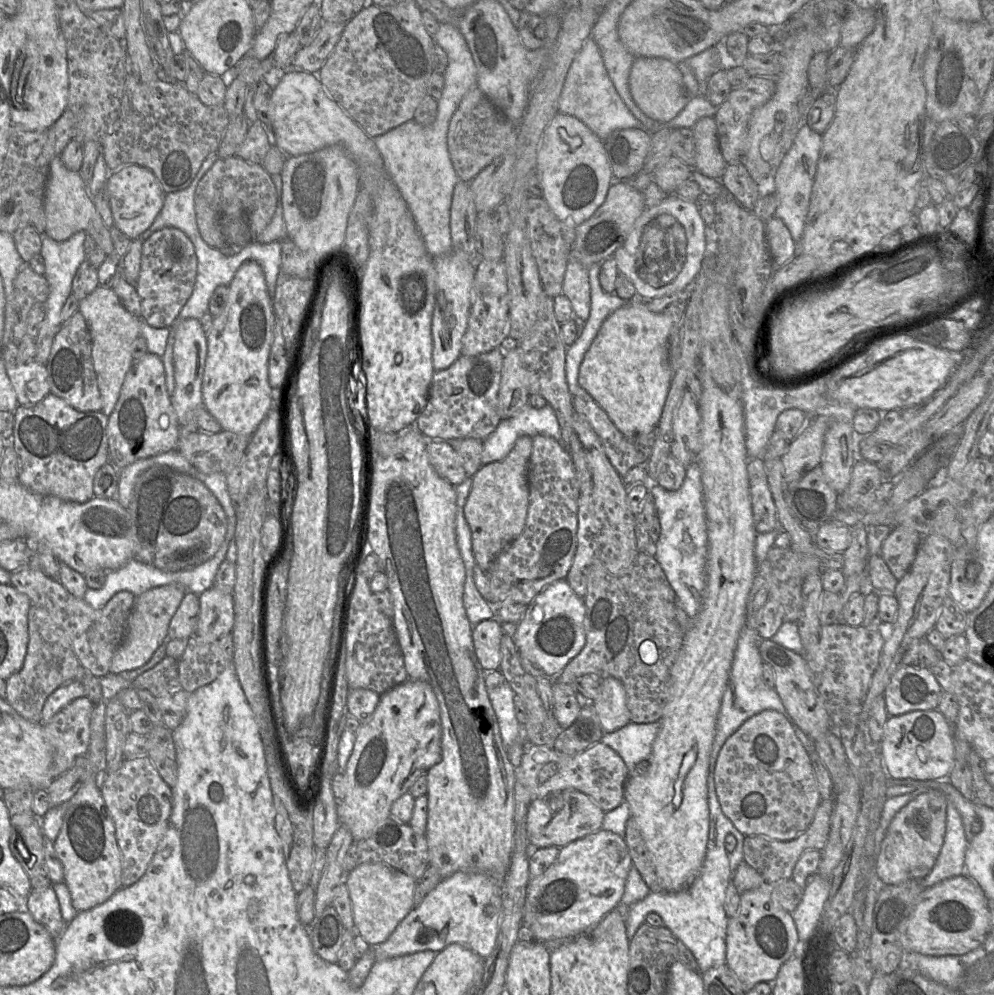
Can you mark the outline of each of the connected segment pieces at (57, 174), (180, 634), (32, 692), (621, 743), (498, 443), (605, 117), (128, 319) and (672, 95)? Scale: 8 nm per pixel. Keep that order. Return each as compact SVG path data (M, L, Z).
M55 156L49 165L49 174L44 196L46 227L43 235L62 242L79 231L85 231L96 242L107 256L116 255L111 241L109 228L97 212L93 200L89 197L87 184L80 172L69 170L61 156Z
M185 592L168 628L168 639L188 639L195 634L199 616L199 597Z
M32 604L28 611L28 646L22 668L6 681L6 702L23 718L42 722L41 712L48 696L72 681L83 684L86 697L93 703L102 701L100 678L84 668L75 655L67 634L52 620L47 610Z
M660 721L643 724L630 722L614 732L604 733L600 742L617 752L631 775L640 761L649 760L660 728Z
M549 404L542 408L527 405L514 416L502 419L494 432L483 441L482 465L503 460L521 436L527 435L533 438L538 434L551 436L557 441L561 440L560 425L553 408Z
M589 37L574 58L559 97L559 113L583 122L600 140L605 141L614 131L643 128L642 123L627 108L611 81L597 43Z
M101 286L80 301L78 311L87 322L91 336L93 367L102 398L101 412L109 417L118 401L125 376L133 364L132 345L140 335L141 317L130 314L111 288Z
M635 57L629 76L629 89L638 108L657 123L667 123L675 118L689 100L677 63L664 58Z

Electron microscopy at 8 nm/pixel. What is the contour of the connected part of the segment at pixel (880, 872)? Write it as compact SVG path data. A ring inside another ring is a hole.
M930 789L896 813L876 856L876 873L885 885L900 885L912 879L922 880L931 872L944 842L946 807L945 794Z

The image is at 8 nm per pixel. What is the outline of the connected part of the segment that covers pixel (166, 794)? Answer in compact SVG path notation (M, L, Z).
M148 756L124 759L120 769L106 773L101 787L121 853L121 883L129 887L148 869L166 831L172 812L172 788L162 779Z

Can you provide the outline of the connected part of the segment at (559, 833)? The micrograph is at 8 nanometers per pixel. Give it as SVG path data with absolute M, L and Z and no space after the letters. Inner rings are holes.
M573 789L563 791L562 795L563 807L537 836L530 839L533 848L562 848L601 829L605 812L590 797Z

